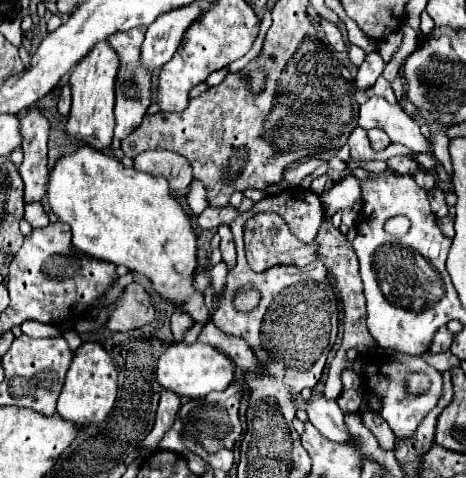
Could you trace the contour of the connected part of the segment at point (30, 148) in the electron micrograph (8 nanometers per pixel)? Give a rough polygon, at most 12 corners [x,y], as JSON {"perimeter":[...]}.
{"perimeter":[[39,111],[21,117],[25,203],[47,187],[49,123]]}

